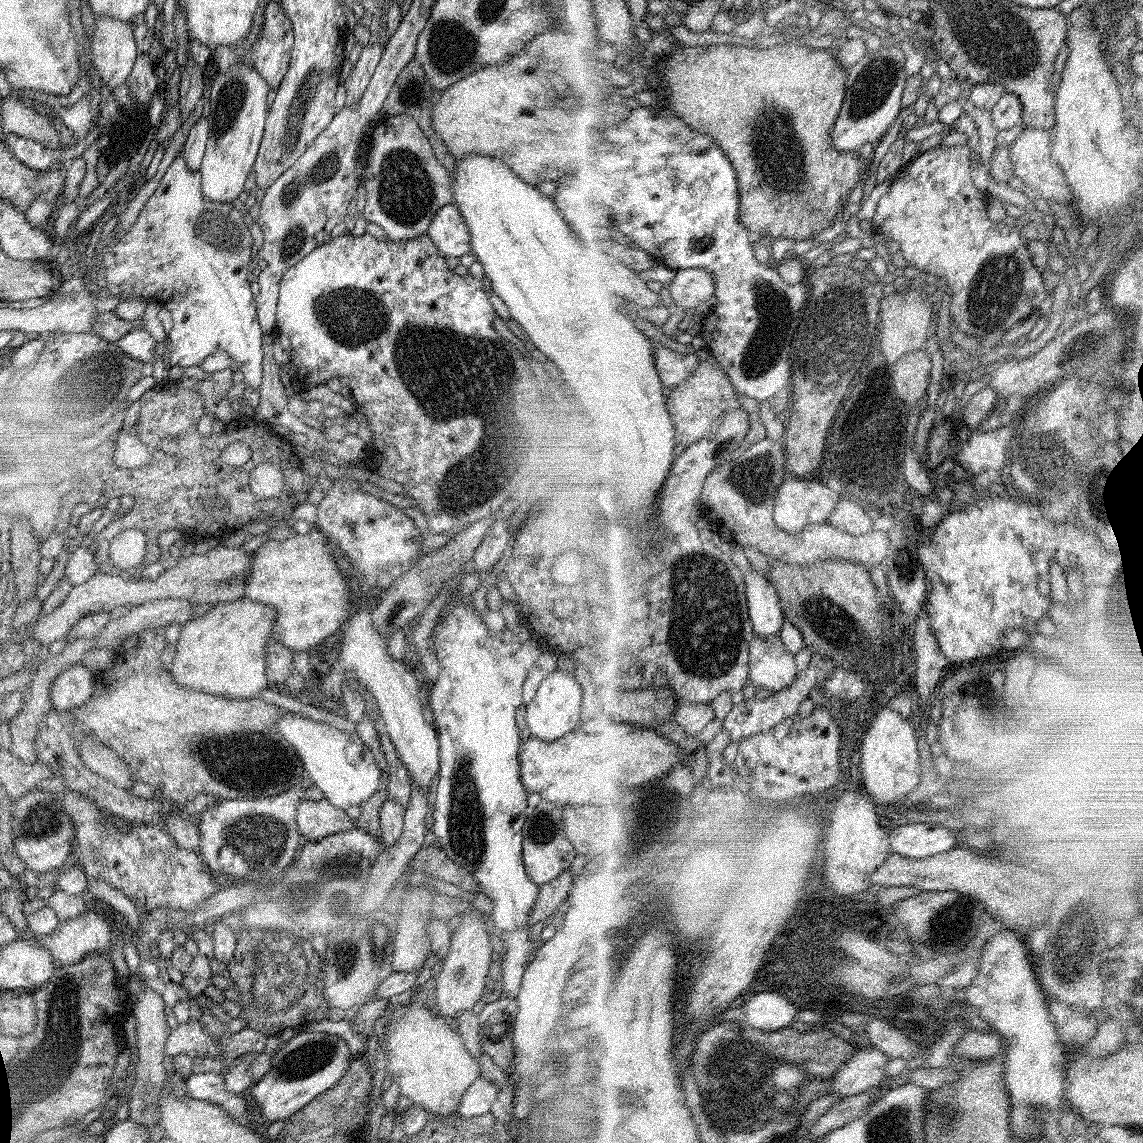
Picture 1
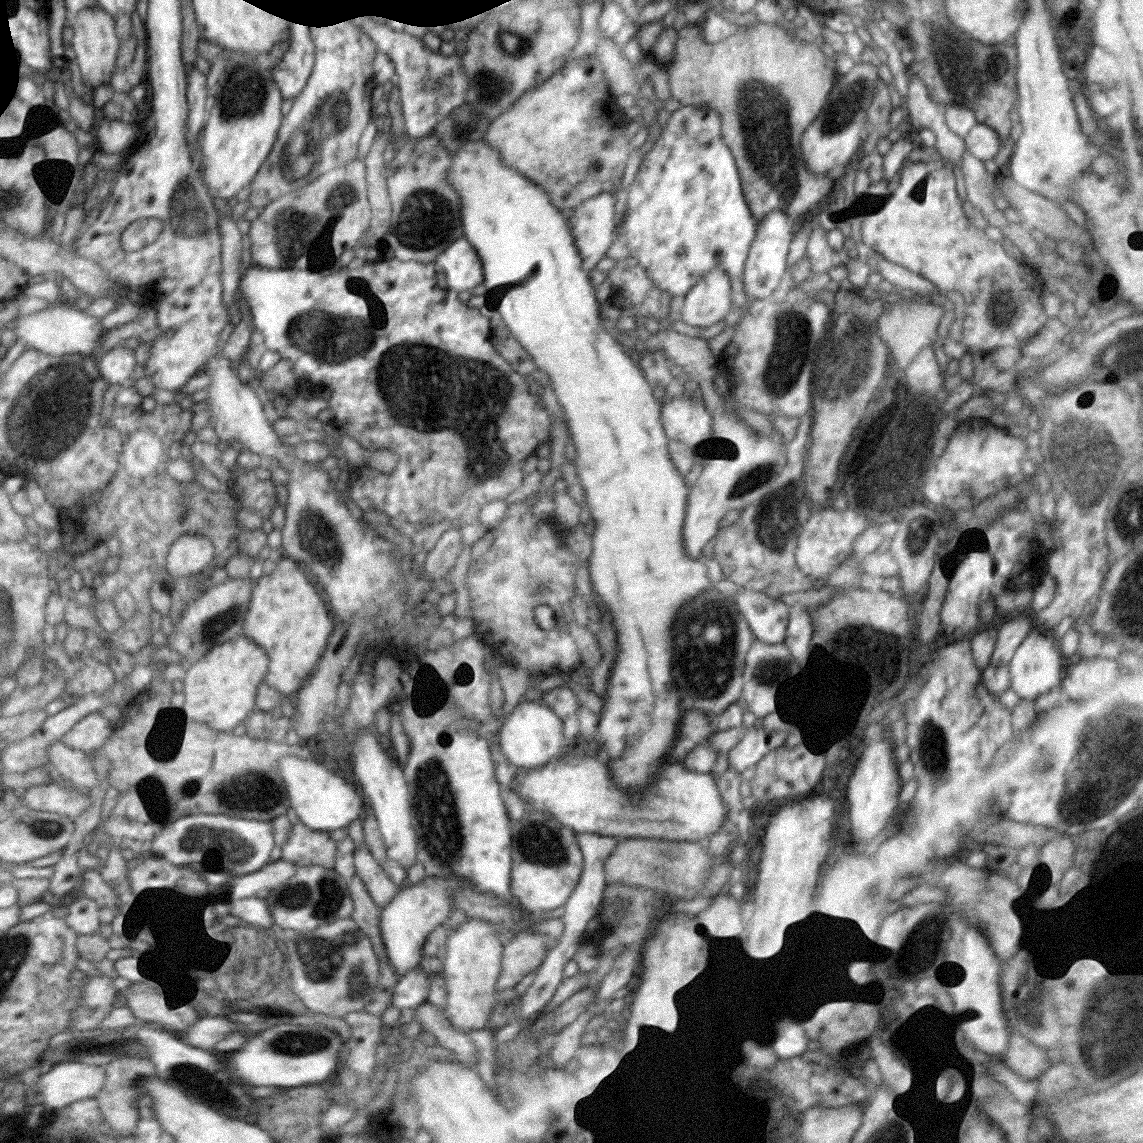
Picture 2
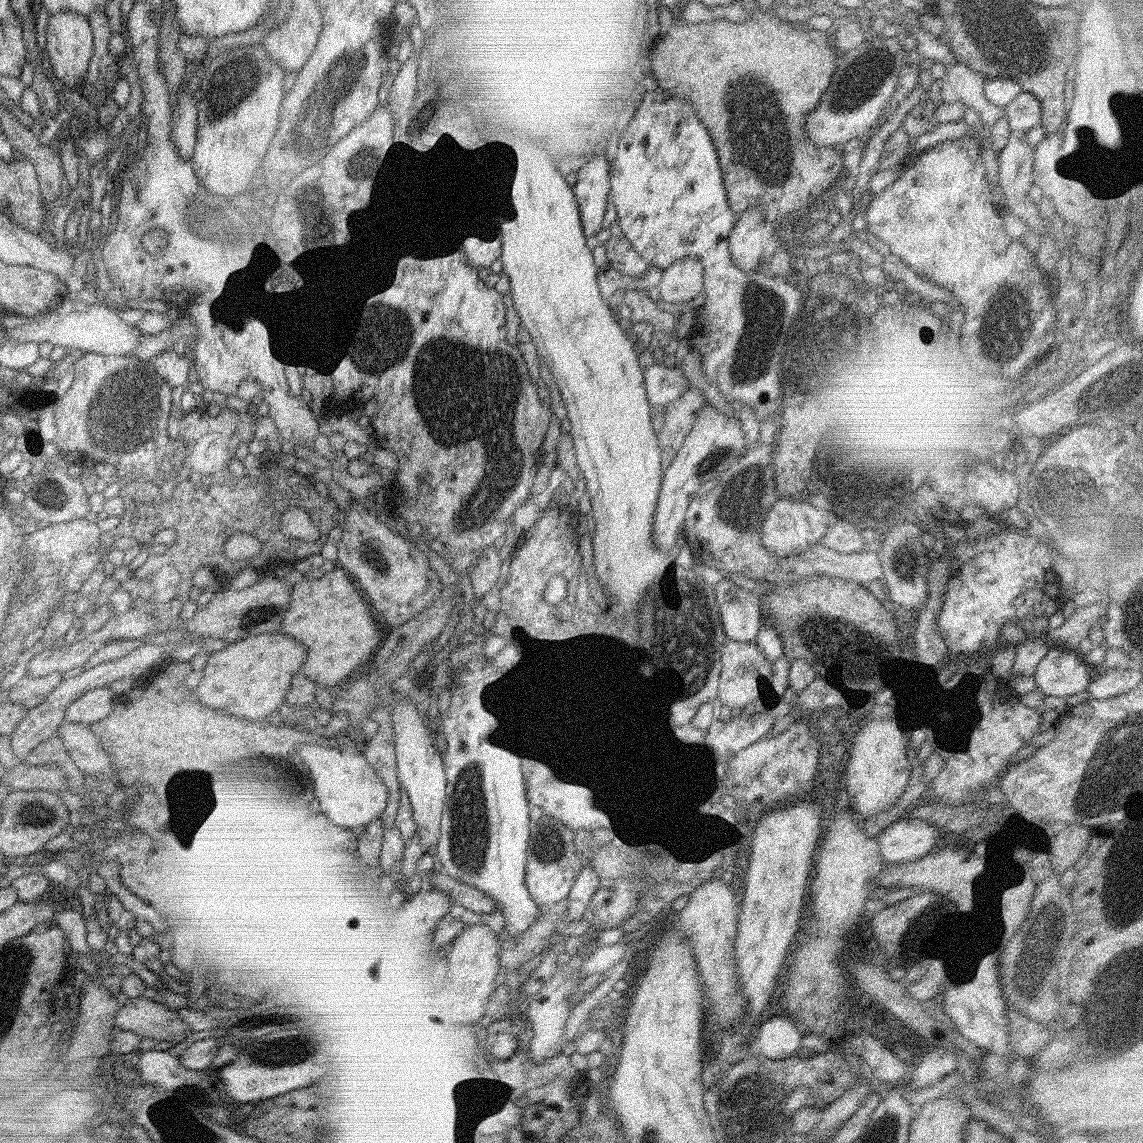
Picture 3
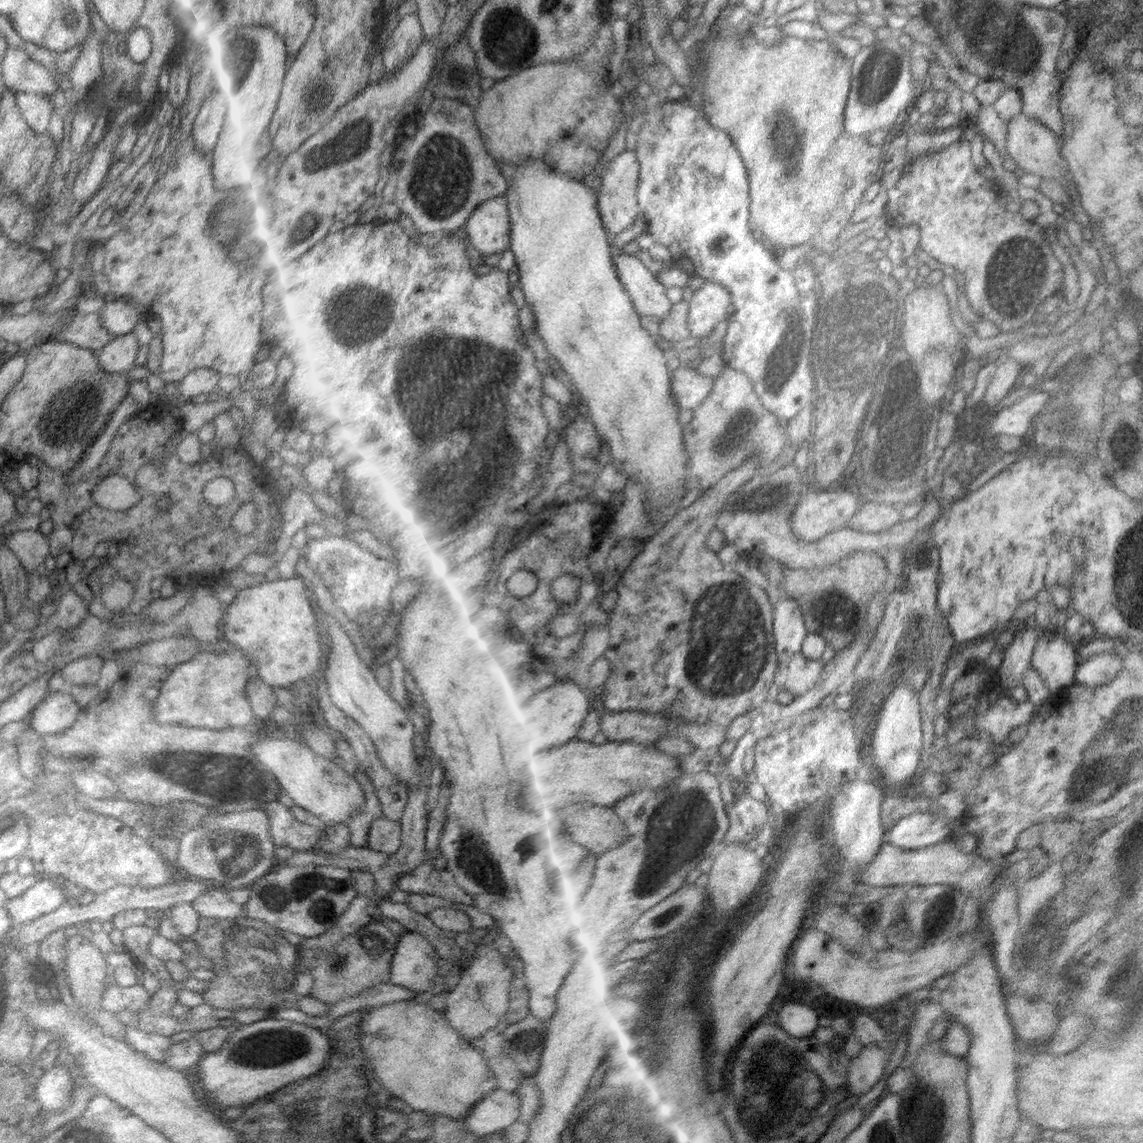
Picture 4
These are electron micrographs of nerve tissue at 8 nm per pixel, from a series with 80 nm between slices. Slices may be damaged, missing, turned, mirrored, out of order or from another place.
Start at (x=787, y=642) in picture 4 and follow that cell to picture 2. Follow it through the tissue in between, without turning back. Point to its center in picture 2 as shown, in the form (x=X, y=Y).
(x=769, y=619)

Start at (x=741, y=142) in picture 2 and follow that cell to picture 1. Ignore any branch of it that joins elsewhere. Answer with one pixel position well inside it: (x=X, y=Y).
(x=775, y=108)

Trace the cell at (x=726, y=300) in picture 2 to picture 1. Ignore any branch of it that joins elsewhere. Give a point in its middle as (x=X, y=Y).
(x=693, y=286)

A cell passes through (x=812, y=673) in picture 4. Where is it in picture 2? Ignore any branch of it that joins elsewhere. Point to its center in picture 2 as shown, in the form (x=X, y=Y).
(x=771, y=677)

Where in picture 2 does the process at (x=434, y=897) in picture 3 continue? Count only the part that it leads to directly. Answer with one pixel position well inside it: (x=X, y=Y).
(x=418, y=908)

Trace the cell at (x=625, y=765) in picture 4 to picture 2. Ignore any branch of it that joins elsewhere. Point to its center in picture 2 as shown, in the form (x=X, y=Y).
(x=680, y=806)

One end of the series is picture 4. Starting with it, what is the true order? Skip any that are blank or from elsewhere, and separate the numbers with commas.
4, 1, 3, 2

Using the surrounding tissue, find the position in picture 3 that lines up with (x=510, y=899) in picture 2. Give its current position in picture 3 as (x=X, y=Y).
(x=517, y=893)

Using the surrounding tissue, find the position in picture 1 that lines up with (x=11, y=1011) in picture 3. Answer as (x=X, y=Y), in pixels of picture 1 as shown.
(x=75, y=1044)

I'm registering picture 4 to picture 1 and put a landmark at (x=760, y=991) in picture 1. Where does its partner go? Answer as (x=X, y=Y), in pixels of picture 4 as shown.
(x=787, y=995)

